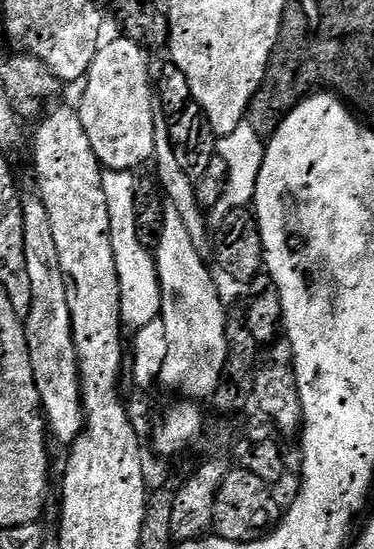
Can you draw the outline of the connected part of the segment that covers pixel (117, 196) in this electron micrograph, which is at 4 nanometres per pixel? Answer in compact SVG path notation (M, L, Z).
M106 170L103 174L103 187L110 215L110 243L114 253L119 281L120 320L131 329L143 327L156 319L162 312L161 287L157 276L157 263L154 254L143 245L139 236L138 212L135 207L137 180L130 170Z

